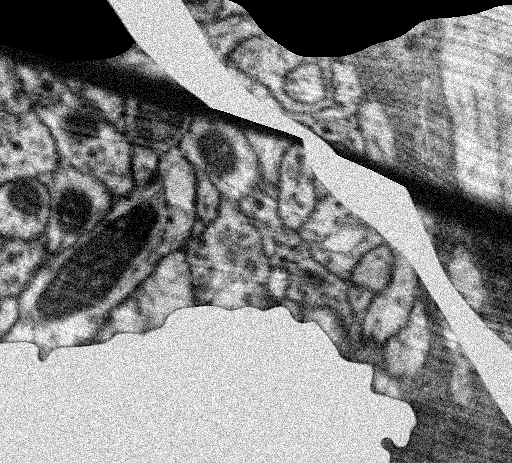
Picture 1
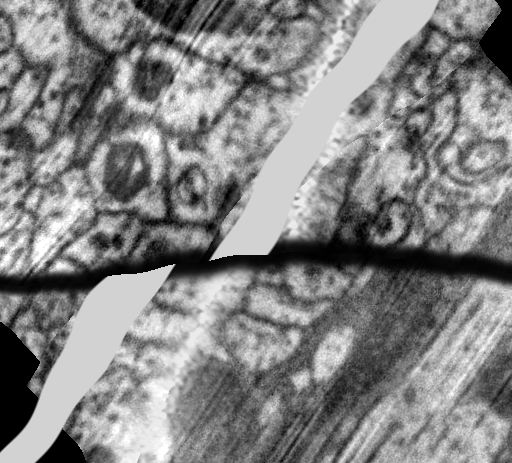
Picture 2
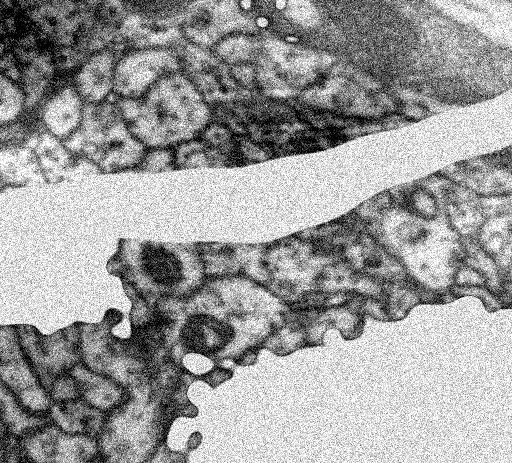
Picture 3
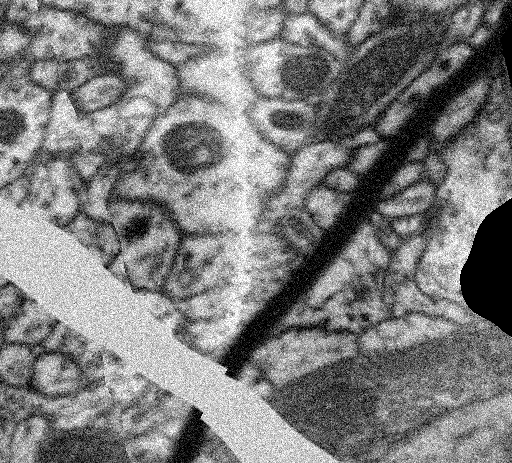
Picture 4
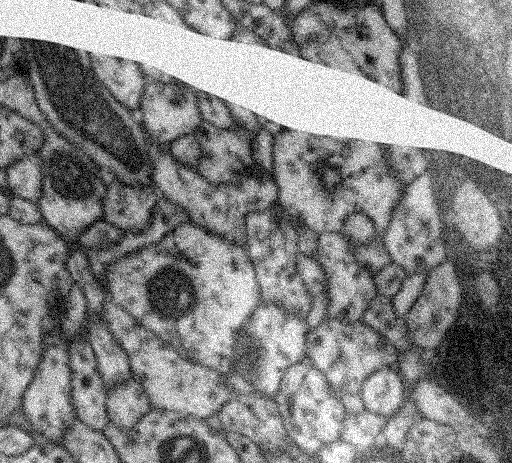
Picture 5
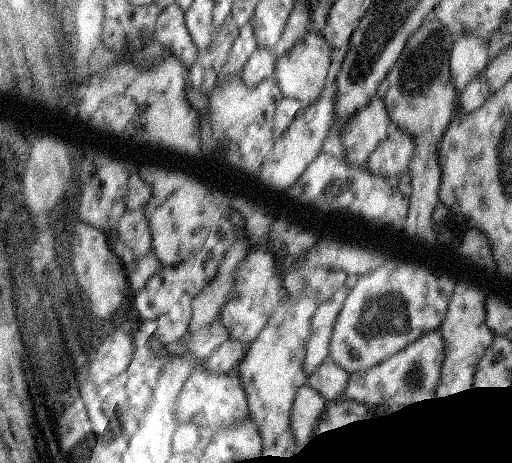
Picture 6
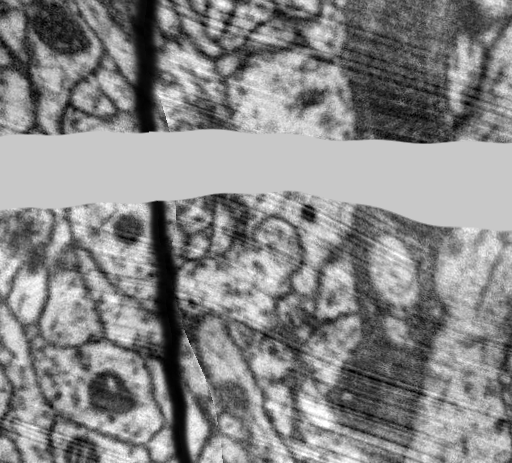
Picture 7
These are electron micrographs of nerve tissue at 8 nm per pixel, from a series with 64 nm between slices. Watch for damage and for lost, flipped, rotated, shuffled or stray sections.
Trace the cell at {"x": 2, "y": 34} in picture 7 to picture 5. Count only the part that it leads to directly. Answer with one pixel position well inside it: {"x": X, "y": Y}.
{"x": 24, "y": 177}

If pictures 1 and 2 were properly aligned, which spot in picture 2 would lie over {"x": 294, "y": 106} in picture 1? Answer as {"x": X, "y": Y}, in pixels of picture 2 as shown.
{"x": 448, "y": 156}

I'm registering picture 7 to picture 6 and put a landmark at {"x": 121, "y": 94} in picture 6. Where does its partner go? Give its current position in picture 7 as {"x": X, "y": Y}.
{"x": 301, "y": 59}

